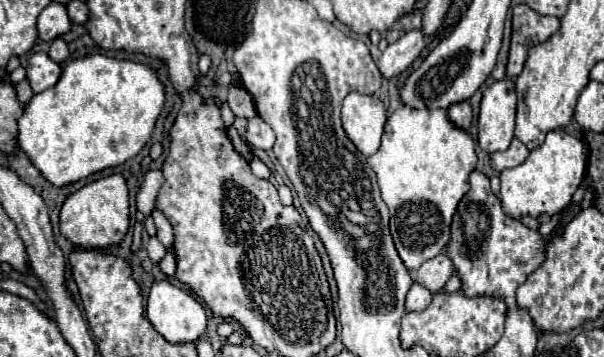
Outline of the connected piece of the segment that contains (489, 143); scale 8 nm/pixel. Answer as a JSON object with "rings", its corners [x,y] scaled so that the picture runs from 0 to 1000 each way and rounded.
{"rings":[[[846,221],[820,227],[800,255],[790,345],[790,401],[800,423],[823,429],[843,412],[853,361],[853,294],[856,261]]]}

